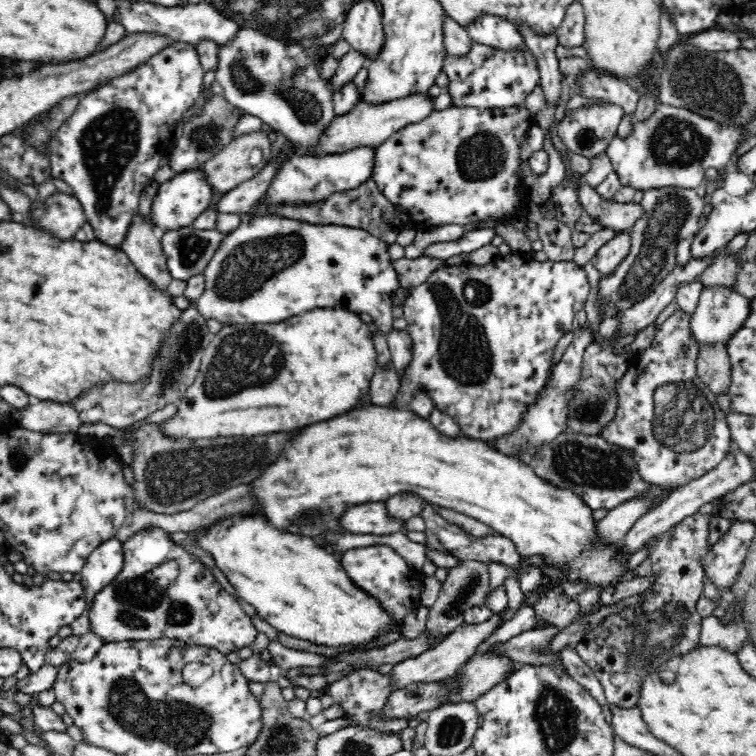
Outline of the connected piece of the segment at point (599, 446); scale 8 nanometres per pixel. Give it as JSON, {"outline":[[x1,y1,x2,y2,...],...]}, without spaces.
{"outline":[[566,431,547,442,528,463,538,476,558,488,570,490,592,509,610,510,617,504,641,495,651,485,638,474,633,453,606,442,599,434,584,436]]}

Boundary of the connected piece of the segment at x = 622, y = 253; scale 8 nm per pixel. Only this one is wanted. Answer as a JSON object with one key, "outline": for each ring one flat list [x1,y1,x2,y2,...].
{"outline":[[628,231,614,236,605,246,596,252,593,259,593,265,598,269,600,278,608,276,617,270,620,262,626,259,630,254,631,234]]}

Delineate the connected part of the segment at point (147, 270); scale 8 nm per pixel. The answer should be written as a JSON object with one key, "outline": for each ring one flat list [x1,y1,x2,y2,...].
{"outline":[[137,215,131,223,121,250,129,257,134,267,158,290,167,290,173,279,169,272,161,239,160,228,153,227,147,218]]}

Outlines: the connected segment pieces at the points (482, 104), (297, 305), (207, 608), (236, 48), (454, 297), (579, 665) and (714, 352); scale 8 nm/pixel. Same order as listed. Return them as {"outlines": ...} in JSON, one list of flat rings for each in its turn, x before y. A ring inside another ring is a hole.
{"outlines":[[[476,41,471,42,465,55,447,54,442,70,449,80,445,90,452,97,451,106,458,107,491,109,522,105,541,81,536,59,528,47,504,51]],[[242,214,240,219,240,226,222,238,218,250,203,271,205,287,194,306,206,321,214,319,222,325,280,324,306,310,337,308,370,314,384,334,393,330,393,294,399,287,399,280,392,267,388,243,350,226,320,226,277,215]],[[150,527,141,530,127,538,123,542,123,547,124,566,118,572,120,577,97,592,87,608,91,631,96,633,100,640,104,643,113,643,125,640,178,639,184,642,184,645,212,647,225,655,230,652,238,653,244,646,252,646,258,632,253,625,252,617,244,613,237,597,230,595,218,583,211,567,204,565,182,545,172,541,164,529],[172,559,180,560,181,574,176,582,163,588,153,577,152,570]],[[240,27,232,40,218,47,215,80,223,88,225,98,241,108,245,113,258,116,269,124,275,131,282,132,288,139,289,145,304,146,308,155,313,154,313,146,338,114,334,110,333,91,328,90,294,90,294,86,310,86,318,82,318,73,306,74,310,64,314,66,319,60,306,54,300,43,282,43,278,39,264,33,260,29],[310,76,316,76,316,80]],[[511,252,506,256,498,255,494,261,489,264,482,264,482,266,476,266,470,262,458,264,458,266,449,266,444,263,444,266,440,266,421,285,414,287,403,304,403,316,408,321,406,332,412,338,412,362,406,366,402,375,400,390,398,390,396,400,394,400,394,408,408,408,412,395,418,389,424,389,430,395,435,408,445,412,452,420,455,420,464,436,488,443,492,439,509,435,521,423,526,409,537,399,539,392,547,383,556,343,565,334,574,330,572,326,574,316,578,310,584,308,589,292,590,282,586,277,586,272,574,261,554,262,548,259,547,262,537,262,532,260,530,256]],[[564,648,558,655,560,655,560,662,564,664,564,668,566,668,568,675,574,678,580,686,586,688,589,694,600,704,602,714,604,714,608,726,613,728,614,732,614,727,612,727,612,713,610,712,611,703,606,699,604,687,602,687,596,675,594,675,590,666,584,663,576,650,572,648]],[[700,343,697,375,716,396,727,394,731,383,731,364,727,345]]]}

